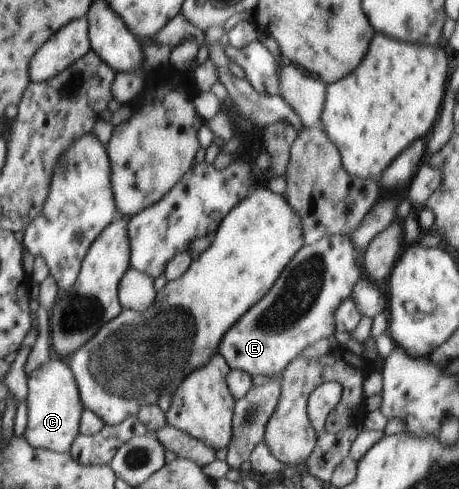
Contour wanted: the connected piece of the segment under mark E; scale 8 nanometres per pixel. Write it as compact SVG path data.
M338 234L323 237L313 244L304 244L290 260L281 276L270 291L259 299L222 336L218 351L231 370L242 370L253 375L276 377L284 368L308 347L322 338L330 338L335 333L335 311L340 304L351 297L354 285L362 277L362 269L356 261L355 245L351 235Z

